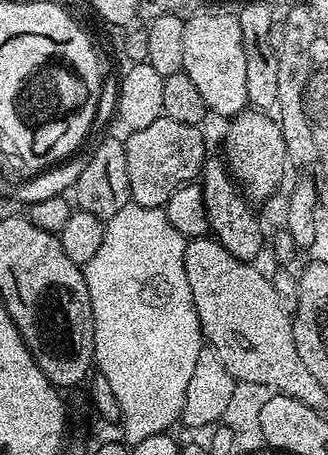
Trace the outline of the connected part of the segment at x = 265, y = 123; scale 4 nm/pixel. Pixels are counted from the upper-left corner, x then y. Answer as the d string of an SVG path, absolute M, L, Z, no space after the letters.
M253 108L243 110L230 119L227 139L223 142L222 153L225 155L227 169L232 178L240 184L244 195L252 201L265 202L280 189L288 160L285 140L278 121Z

